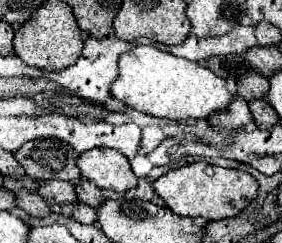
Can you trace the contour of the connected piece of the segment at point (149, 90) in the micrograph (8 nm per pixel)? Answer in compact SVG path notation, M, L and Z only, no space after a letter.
M135 45L131 51L119 55L117 63L119 77L111 83L111 97L137 111L167 119L207 119L213 111L225 109L231 101L225 81L211 69L185 57L159 51L153 45Z

